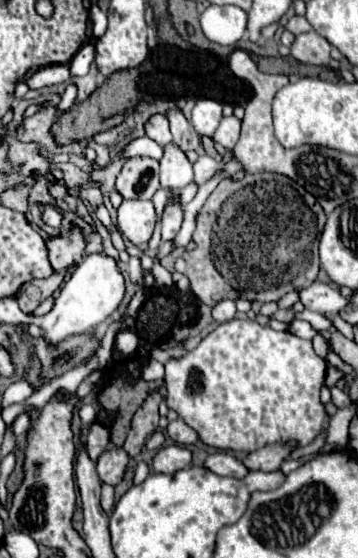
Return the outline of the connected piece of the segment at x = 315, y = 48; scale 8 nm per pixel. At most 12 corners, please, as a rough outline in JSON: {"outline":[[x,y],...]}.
{"outline":[[316,31],[290,49],[300,63],[328,65],[332,45]]}

